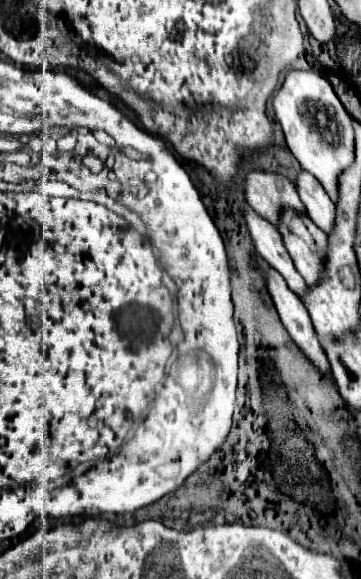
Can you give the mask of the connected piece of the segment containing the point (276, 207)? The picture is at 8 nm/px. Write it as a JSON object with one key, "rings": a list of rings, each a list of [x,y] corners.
{"rings":[[[250,171],[244,181],[244,189],[250,207],[254,207],[254,211],[274,227],[278,227],[286,207],[298,215],[306,215],[306,207],[300,201],[294,183],[280,173]]]}

